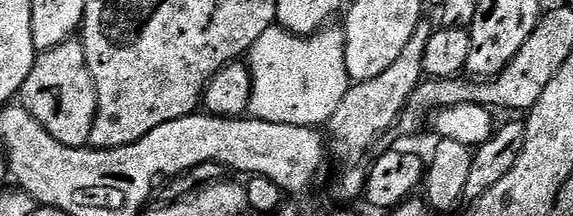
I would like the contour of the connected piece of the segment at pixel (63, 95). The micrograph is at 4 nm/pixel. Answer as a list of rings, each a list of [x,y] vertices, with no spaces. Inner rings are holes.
[[[73,38],[37,55],[26,82],[18,93],[22,106],[62,146],[83,148],[88,144],[96,117],[96,87],[86,66],[84,45]]]

